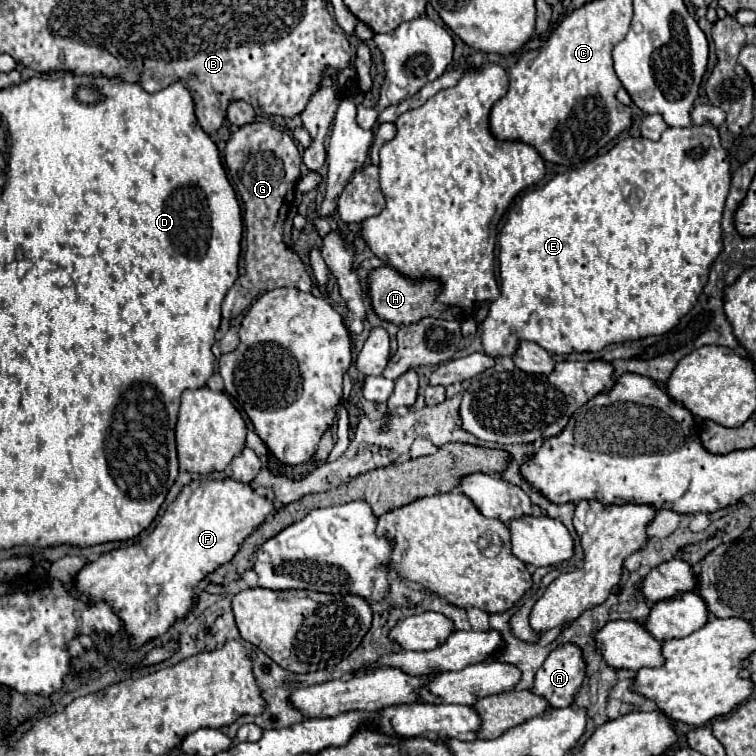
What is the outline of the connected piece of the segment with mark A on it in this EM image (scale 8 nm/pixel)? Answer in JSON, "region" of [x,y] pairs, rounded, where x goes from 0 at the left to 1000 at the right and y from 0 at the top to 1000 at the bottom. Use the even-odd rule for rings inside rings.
{"region":[[[747,851],[734,856],[708,893],[705,917],[721,922],[729,935],[753,935],[776,893],[769,856]]]}

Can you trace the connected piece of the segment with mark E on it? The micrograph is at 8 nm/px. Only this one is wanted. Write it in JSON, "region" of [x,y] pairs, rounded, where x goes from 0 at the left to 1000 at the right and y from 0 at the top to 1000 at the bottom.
{"region":[[[927,165],[927,168],[911,168],[911,171],[885,168],[874,179],[872,187],[861,187],[861,184],[851,184],[851,181],[821,184],[800,205],[780,210],[770,220],[759,222],[758,226],[731,234],[724,245],[705,250],[702,255],[694,255],[676,274],[671,292],[663,303],[663,316],[660,316],[660,324],[663,324],[663,329],[660,329],[663,393],[649,401],[647,414],[636,427],[639,464],[649,472],[665,472],[665,470],[679,472],[687,451],[705,451],[705,454],[713,454],[716,459],[721,459],[731,470],[753,470],[753,467],[771,467],[771,464],[790,467],[808,454],[827,454],[827,451],[851,448],[856,443],[882,440],[922,401],[922,396],[937,372],[938,353],[956,329],[954,282],[959,274],[959,263],[964,258],[964,239],[967,239],[964,208],[951,187],[951,176],[940,165]]]}

